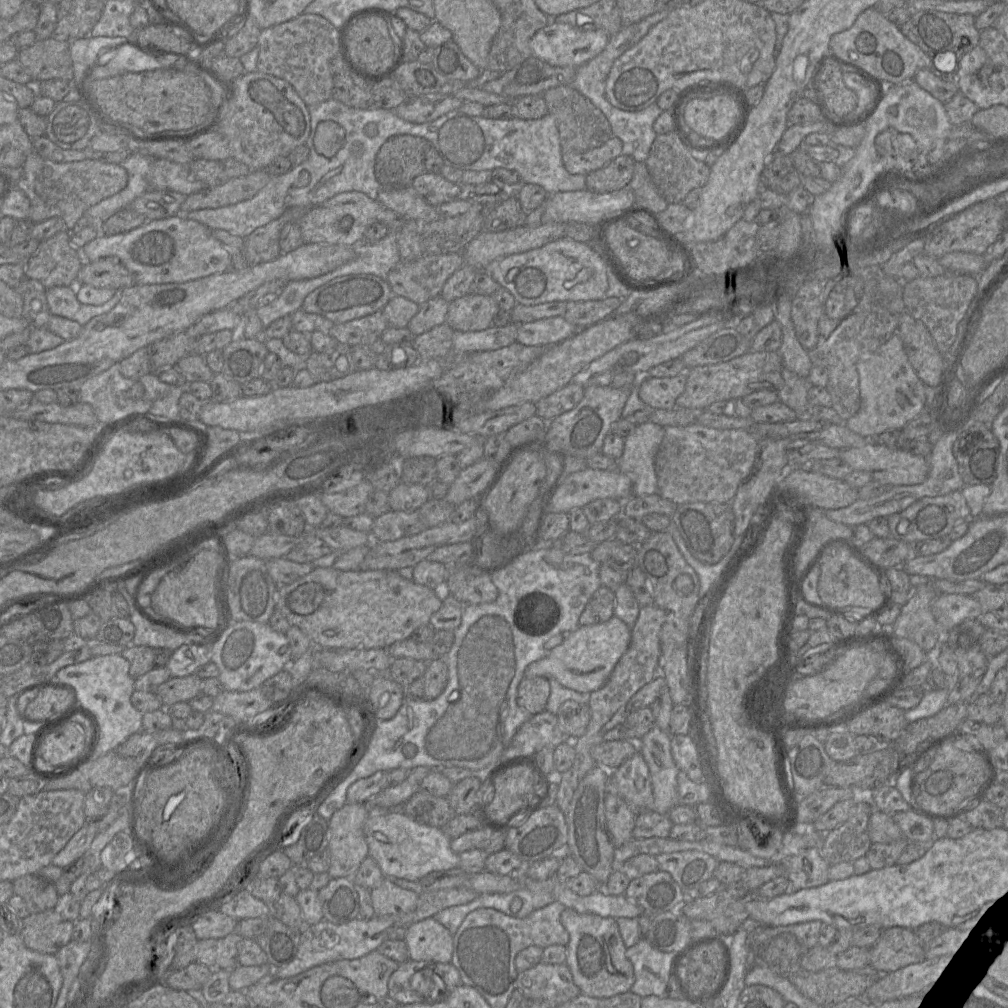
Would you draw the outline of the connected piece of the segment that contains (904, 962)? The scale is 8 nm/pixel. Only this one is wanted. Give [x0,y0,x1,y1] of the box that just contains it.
[869,927,925,974]

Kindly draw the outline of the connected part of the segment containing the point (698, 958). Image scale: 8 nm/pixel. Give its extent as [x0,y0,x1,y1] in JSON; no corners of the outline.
[679,943,725,997]

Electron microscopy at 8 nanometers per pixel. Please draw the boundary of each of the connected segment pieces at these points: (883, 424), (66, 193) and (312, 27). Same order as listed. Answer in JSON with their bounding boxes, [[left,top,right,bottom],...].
[[845,333,925,438],[16,151,128,233],[257,13,338,106]]

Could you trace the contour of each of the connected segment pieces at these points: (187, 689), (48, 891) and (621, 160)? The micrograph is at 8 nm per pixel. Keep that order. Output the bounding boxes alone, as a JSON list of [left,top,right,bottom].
[[156,674,202,707],[13,874,59,914],[586,154,636,193]]

